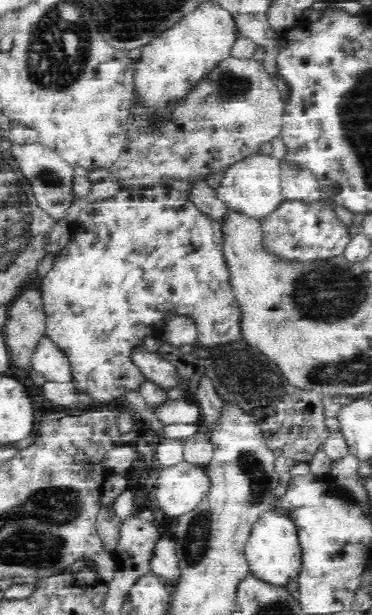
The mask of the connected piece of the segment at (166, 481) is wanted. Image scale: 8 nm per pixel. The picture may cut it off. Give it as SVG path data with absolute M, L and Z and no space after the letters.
M185 460L161 470L154 488L157 506L164 515L182 518L206 500L210 482L204 471Z

